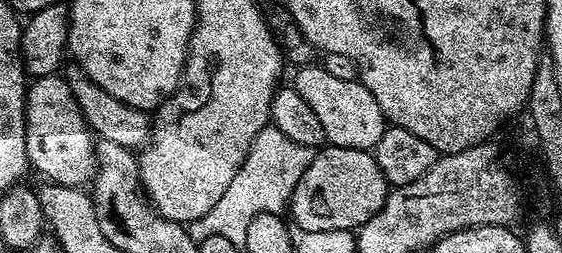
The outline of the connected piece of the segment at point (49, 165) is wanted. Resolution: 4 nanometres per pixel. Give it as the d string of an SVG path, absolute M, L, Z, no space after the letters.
M65 76L36 77L29 82L26 91L26 154L30 160L29 168L47 182L55 185L86 187L94 180L98 172L98 160L94 154L96 138L86 126L84 115L80 111L80 103L76 103L76 95L72 95L72 87L68 87Z

